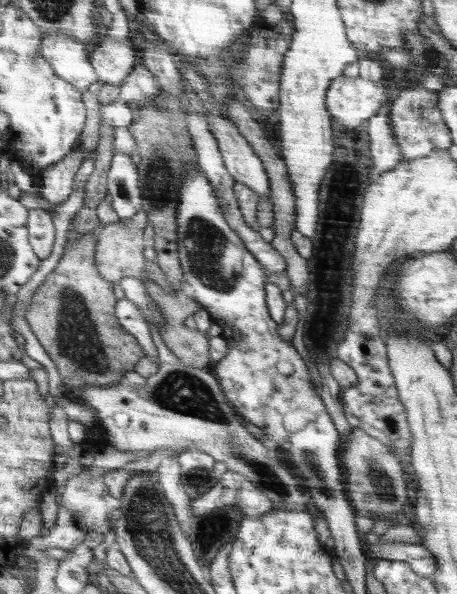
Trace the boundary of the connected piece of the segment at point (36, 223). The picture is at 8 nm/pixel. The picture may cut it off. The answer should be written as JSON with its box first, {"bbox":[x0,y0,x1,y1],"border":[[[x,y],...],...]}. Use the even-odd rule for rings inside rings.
{"bbox":[28,209,57,260],"border":[[[31,209],[28,226],[30,242],[36,254],[43,260],[49,258],[53,254],[55,240],[57,240],[57,228],[55,228],[51,211]]]}

